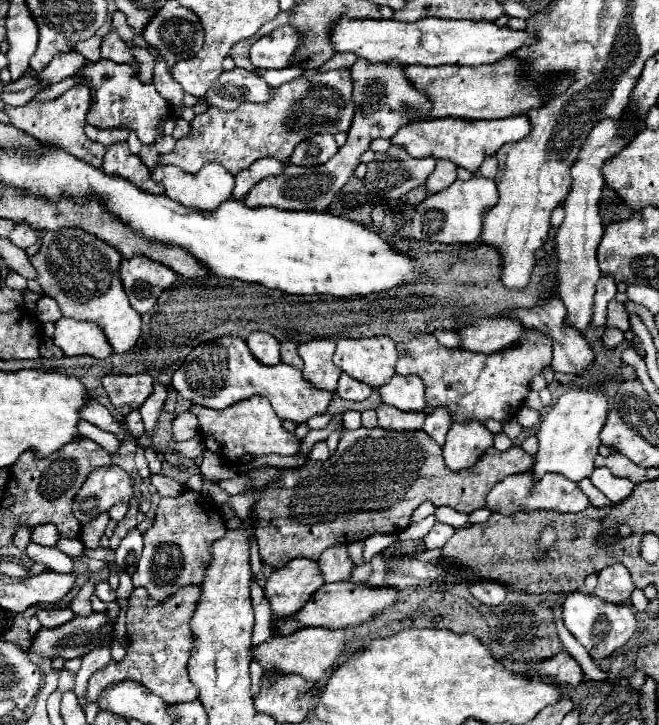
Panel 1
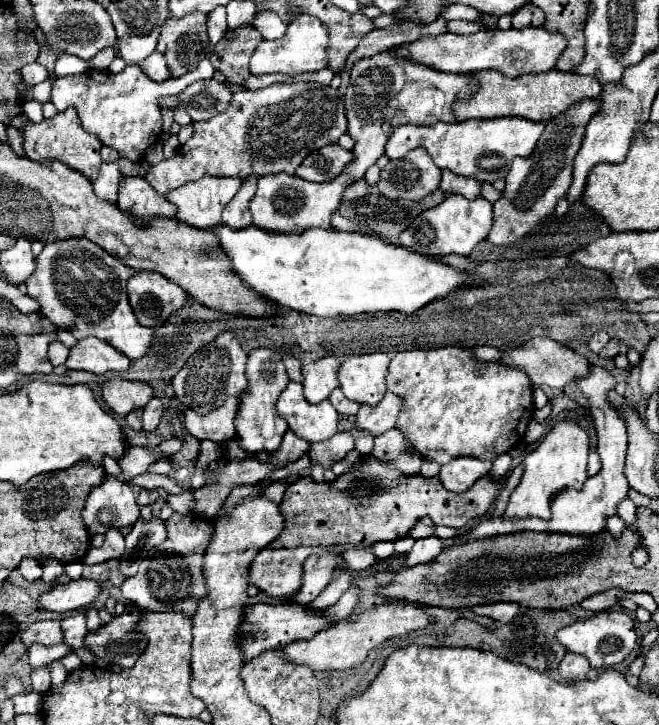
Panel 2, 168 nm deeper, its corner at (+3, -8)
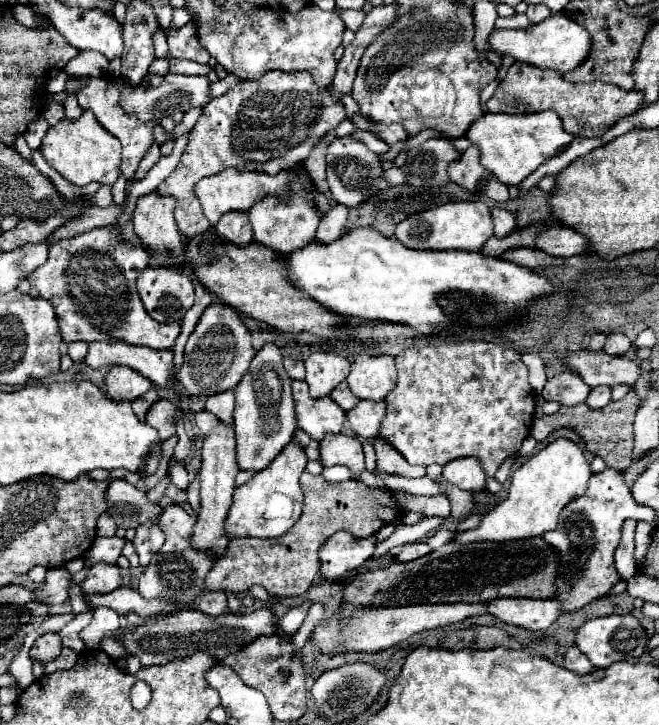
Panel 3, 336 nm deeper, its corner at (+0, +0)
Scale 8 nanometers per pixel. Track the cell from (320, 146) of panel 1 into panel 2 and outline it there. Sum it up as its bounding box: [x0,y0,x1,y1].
[295,144,353,182]

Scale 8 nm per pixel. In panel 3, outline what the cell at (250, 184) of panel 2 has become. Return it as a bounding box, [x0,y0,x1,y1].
[214,210,252,244]

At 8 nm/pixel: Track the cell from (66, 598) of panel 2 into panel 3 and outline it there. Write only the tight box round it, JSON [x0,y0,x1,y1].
[80,564,122,594]

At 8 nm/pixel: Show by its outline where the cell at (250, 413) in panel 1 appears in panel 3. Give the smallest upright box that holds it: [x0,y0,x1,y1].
[204,390,234,426]

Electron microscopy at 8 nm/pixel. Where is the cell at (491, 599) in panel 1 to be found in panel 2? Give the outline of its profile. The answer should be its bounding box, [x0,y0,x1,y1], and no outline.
[473,602,519,624]

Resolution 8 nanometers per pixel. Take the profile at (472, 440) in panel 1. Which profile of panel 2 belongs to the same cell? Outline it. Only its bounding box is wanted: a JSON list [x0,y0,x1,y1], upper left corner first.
[439,458,491,492]

